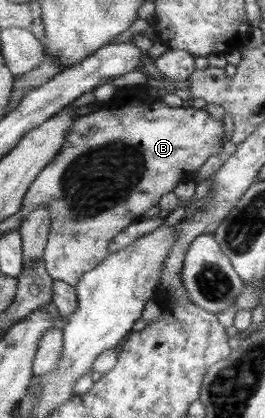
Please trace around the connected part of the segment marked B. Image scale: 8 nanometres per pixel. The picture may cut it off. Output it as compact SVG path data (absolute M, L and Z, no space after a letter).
M125 98L120 101L111 101L103 104L99 110L95 112L88 115L82 114L82 116L76 120L73 132L69 135L69 140L66 142L62 153L40 174L40 177L34 182L32 188L30 188L25 201L24 215L22 215L24 216L23 221L26 221L28 215L35 212L40 206L48 206L52 210L52 223L54 223L54 226L52 226L52 234L50 234L49 245L45 254L47 268L52 277L58 280L64 280L75 287L82 282L82 279L87 273L98 269L98 266L102 262L105 262L106 258L112 254L112 252L110 252L110 244L112 244L112 240L114 240L120 232L124 232L130 224L138 222L138 218L140 218L146 210L154 208L164 194L172 192L172 190L176 188L176 184L194 181L194 176L197 174L197 171L205 164L208 158L211 158L211 156L220 157L220 154L223 152L225 144L225 140L223 139L226 139L224 123L214 119L208 111L204 112L204 108L196 109L190 104L185 104L178 108L170 108L168 104L164 104L164 100L162 100L162 104L142 104L142 106L132 106L132 104L126 102L130 102L130 98Z

